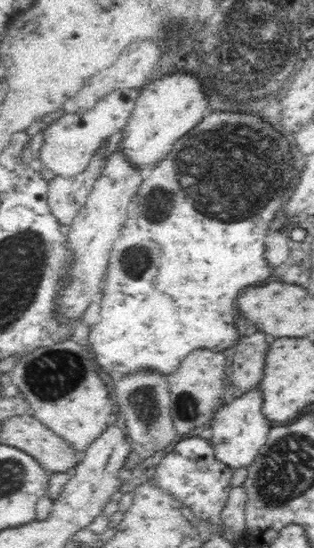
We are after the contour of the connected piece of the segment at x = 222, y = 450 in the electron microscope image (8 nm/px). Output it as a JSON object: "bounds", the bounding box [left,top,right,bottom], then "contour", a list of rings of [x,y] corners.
{"bounds":[209,389,273,469],"contour":[[[258,389],[241,395],[229,404],[220,405],[213,419],[209,422],[214,436],[212,447],[215,458],[225,463],[230,469],[248,467],[259,454],[261,447],[266,444],[269,431],[273,428],[272,421],[262,413],[262,395]]]}

